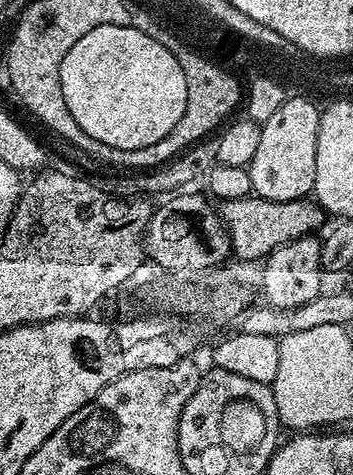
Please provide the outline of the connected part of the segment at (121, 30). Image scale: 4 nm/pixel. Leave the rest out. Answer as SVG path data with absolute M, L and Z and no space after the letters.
M102 25L86 33L76 42L75 51L68 55L67 62L62 63L64 90L69 106L75 111L76 119L84 124L86 133L94 137L94 141L102 141L114 149L129 151L142 149L146 145L154 145L162 141L182 121L182 113L186 109L188 86L182 73L182 65L154 37L142 33L138 28L122 25Z

